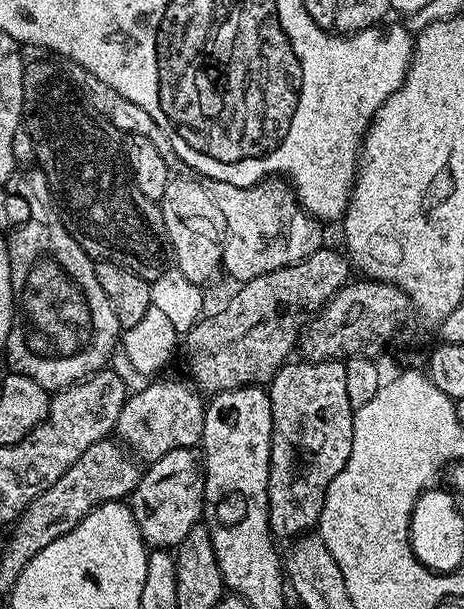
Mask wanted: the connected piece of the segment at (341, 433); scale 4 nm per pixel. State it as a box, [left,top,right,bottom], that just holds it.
[267,359,354,539]

